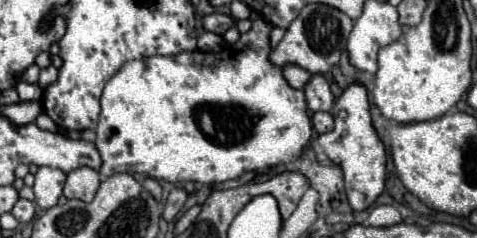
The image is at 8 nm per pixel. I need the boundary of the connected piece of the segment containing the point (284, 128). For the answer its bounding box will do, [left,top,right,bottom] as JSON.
[96,18,312,184]

